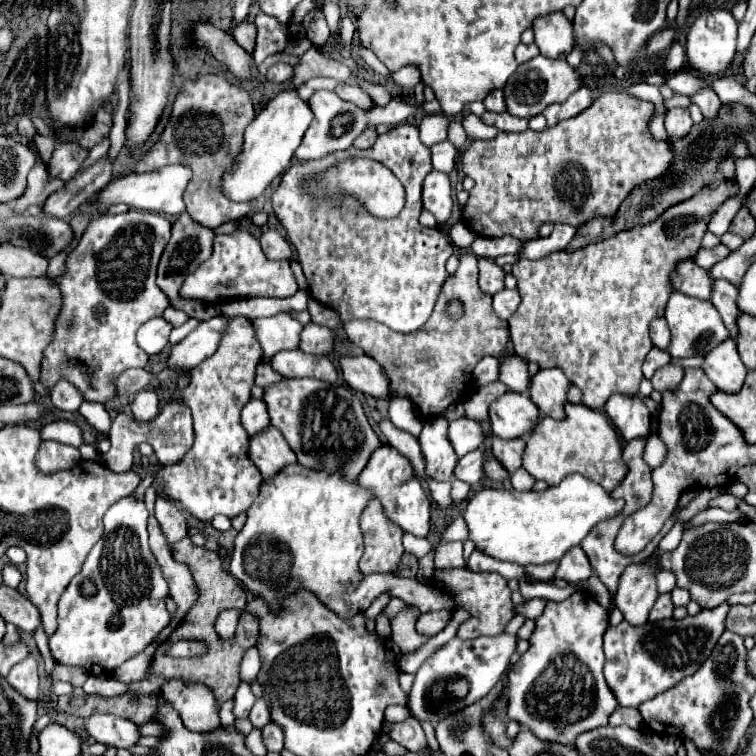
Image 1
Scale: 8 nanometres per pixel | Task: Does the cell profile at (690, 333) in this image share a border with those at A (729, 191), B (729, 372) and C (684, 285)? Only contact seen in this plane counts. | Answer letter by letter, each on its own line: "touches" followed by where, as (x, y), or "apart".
A: touches (667, 302)
B: touches (716, 346)
C: touches (691, 296)

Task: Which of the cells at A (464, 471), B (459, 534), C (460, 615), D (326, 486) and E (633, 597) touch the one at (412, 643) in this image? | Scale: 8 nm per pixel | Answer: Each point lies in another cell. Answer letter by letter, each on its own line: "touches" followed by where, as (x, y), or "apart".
A: apart
B: apart
C: touches (415, 649)
D: touches (414, 608)
E: apart

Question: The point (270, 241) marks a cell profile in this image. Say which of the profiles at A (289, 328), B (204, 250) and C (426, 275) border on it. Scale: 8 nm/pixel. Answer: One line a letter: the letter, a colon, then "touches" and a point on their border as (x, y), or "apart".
A: apart
B: apart
C: touches (285, 235)

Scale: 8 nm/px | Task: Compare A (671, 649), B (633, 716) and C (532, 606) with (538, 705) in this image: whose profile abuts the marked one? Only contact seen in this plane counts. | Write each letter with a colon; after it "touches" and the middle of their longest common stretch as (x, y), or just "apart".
A: touches (604, 672)
B: touches (611, 714)
C: touches (542, 612)

